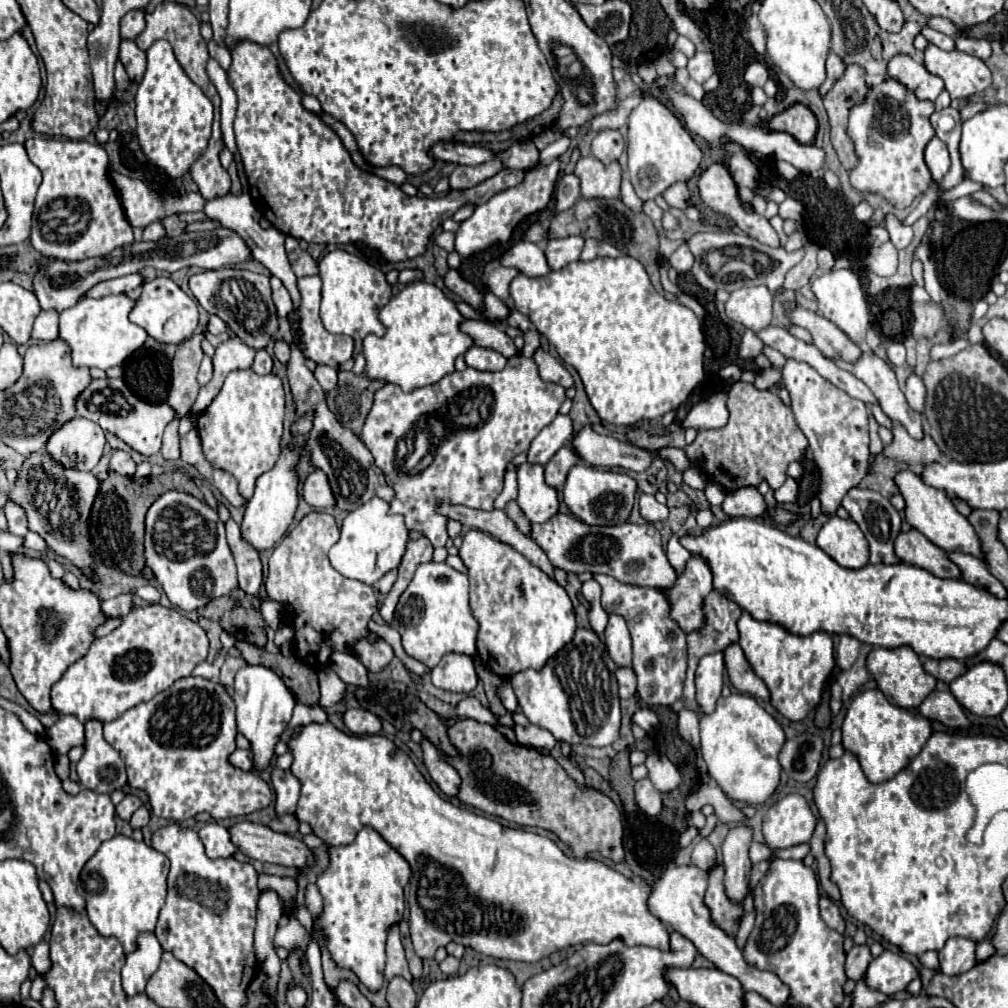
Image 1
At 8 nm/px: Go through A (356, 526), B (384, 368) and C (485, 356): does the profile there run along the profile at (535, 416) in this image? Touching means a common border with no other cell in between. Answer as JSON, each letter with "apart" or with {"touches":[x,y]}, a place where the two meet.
{"A":{"touches":[400,514]},"B":{"touches":[419,386]},"C":{"touches":[488,371]}}

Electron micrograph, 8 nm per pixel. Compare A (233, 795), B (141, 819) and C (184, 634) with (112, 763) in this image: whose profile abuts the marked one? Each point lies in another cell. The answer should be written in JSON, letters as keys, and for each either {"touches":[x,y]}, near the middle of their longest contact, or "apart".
{"A":{"touches":[116,750]},"B":"apart","C":{"touches":[94,718]}}

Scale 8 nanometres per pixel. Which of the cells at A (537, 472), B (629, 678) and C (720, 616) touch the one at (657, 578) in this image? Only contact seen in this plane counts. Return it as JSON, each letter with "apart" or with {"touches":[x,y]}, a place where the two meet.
{"A":{"touches":[546,521]},"B":"apart","C":"apart"}

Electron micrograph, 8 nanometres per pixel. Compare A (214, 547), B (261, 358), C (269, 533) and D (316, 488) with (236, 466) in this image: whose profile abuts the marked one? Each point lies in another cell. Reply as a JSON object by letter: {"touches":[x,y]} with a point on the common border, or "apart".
{"A":"apart","B":{"touches":[260,374]},"C":{"touches":[262,475]},"D":"apart"}

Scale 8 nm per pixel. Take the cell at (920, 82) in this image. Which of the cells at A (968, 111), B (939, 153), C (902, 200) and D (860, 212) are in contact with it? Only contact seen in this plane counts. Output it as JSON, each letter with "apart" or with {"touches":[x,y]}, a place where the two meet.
{"A":"apart","B":"apart","C":{"touches":[910,90]},"D":"apart"}

